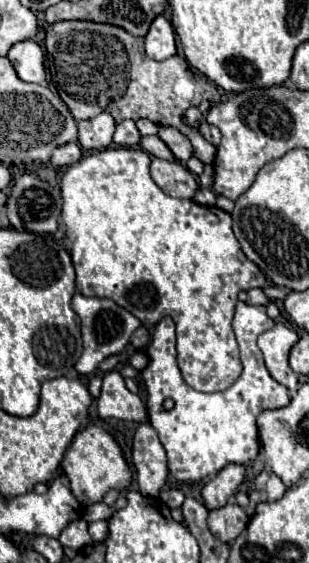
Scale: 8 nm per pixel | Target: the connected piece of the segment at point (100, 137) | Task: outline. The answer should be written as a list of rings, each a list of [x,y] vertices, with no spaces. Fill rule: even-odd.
[[[99,113],[93,119],[79,121],[79,145],[83,149],[105,149],[113,143],[115,121],[109,113]]]

